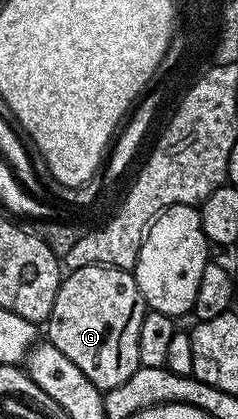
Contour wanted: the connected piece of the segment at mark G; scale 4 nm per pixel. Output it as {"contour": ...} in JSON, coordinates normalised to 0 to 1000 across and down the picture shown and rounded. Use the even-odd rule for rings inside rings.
{"contour":[[[496,632],[357,635],[290,647],[248,678],[218,745],[185,771],[189,804],[218,821],[235,821],[235,831],[252,831],[252,840],[269,840],[269,850],[286,850],[286,859],[303,859],[303,869],[319,869],[319,878],[336,878],[336,888],[370,897],[370,907],[387,907],[408,931],[441,936],[521,916],[521,907],[538,907],[538,897],[555,897],[555,888],[580,883],[588,773],[618,737],[613,718],[601,716],[550,647],[508,644]]]}

